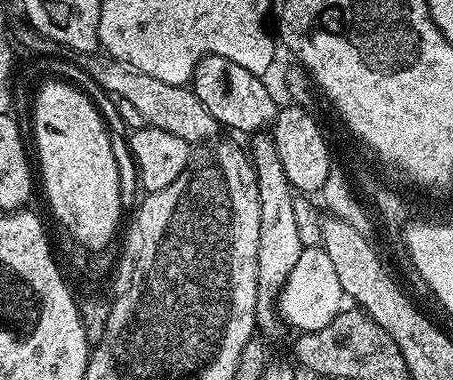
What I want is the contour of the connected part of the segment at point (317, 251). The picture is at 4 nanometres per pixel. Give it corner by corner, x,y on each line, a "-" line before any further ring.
302,247
299,262
281,288
279,297
279,316
298,333
323,330
343,310
341,300
346,299
345,291
339,286
339,277
335,275
335,266
324,247

